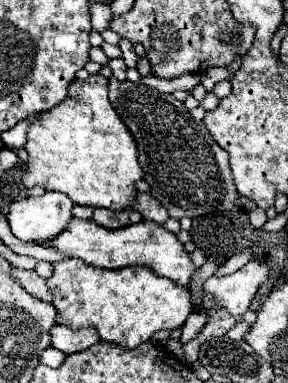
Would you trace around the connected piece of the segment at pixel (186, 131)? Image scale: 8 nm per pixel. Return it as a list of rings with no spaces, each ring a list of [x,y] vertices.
[[[109,80],[109,100],[113,108],[117,110],[119,118],[125,122],[129,128],[133,140],[137,142],[137,152],[139,152],[139,164],[145,172],[143,180],[151,186],[149,194],[161,202],[163,208],[167,208],[171,218],[197,218],[197,216],[207,216],[215,212],[225,212],[233,210],[235,200],[239,198],[239,192],[235,188],[231,168],[229,168],[229,156],[227,152],[211,138],[203,122],[195,122],[185,108],[183,102],[179,102],[173,94],[161,94],[155,88],[147,88],[143,84],[135,82],[117,82]]]

